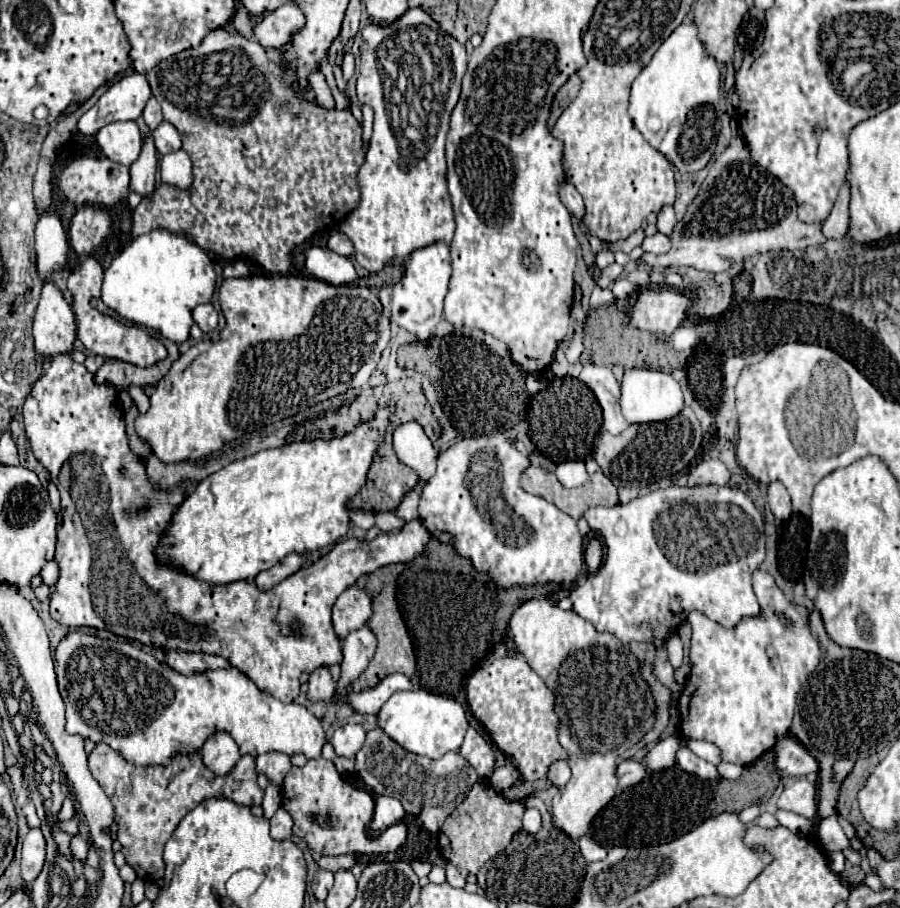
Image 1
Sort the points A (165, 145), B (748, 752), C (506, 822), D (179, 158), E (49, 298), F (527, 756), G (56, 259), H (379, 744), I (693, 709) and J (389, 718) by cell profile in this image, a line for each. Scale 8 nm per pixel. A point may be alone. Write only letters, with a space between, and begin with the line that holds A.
A
B I
C
D
E
F
G
H
J

